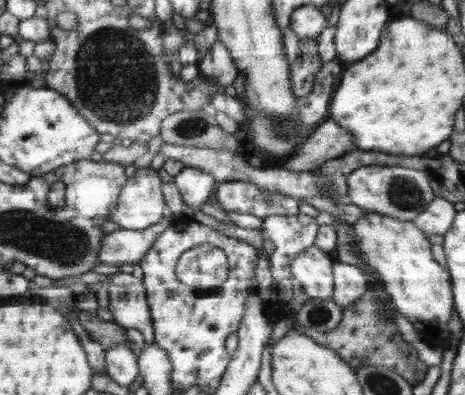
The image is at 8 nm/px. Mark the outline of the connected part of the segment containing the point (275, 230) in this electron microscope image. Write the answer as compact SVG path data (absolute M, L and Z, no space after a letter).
M301 213L293 216L267 216L263 219L265 236L275 244L271 261L270 276L275 282L292 279L289 263L299 251L314 244L319 225L316 219Z

